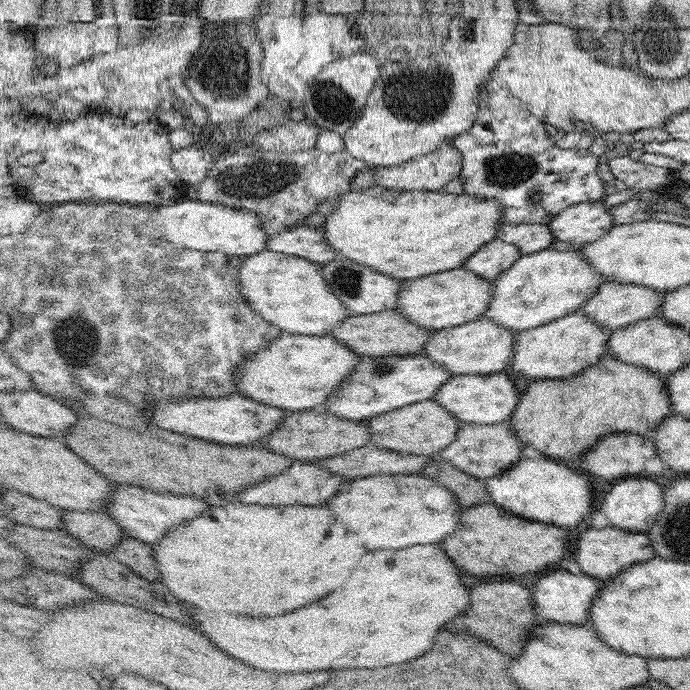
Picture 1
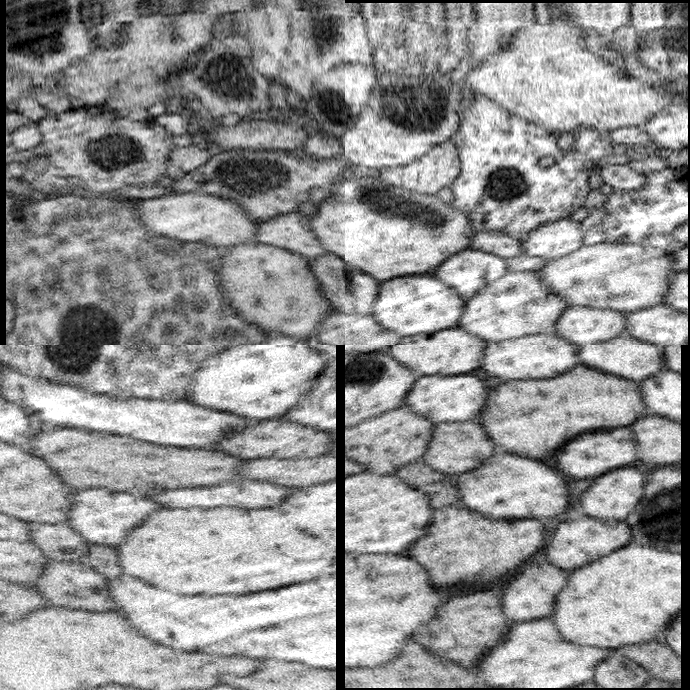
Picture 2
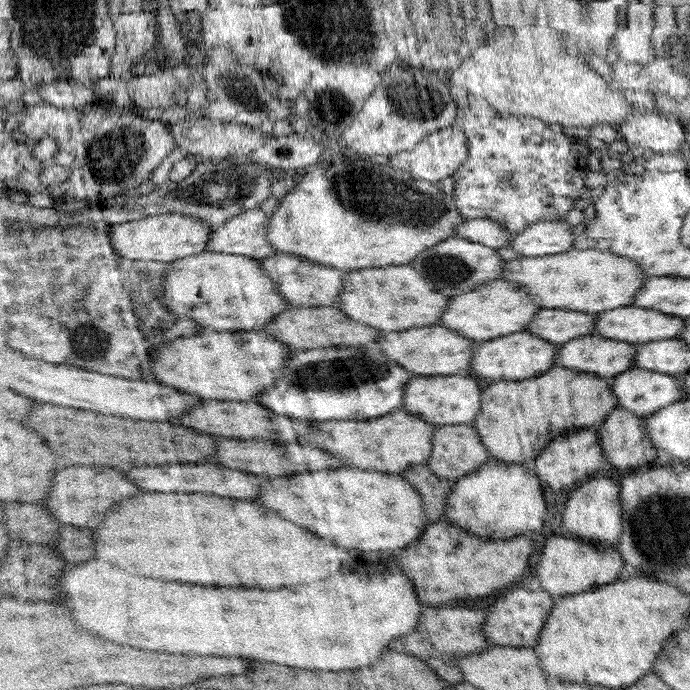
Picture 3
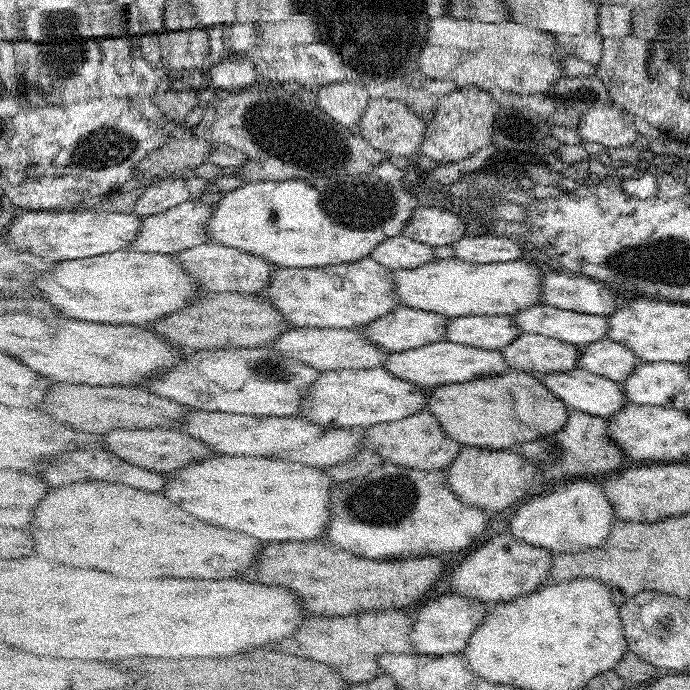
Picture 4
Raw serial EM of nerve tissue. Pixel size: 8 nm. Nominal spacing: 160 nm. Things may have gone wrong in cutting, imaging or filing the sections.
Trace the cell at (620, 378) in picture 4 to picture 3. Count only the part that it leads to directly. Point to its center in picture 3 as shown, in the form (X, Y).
(671, 356)

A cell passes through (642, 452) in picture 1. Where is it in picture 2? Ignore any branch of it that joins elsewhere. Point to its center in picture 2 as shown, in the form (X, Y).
(597, 452)

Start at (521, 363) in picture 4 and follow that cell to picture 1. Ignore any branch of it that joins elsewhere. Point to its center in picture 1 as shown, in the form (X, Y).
(667, 349)

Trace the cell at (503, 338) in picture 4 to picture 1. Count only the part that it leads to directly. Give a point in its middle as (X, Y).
(616, 305)

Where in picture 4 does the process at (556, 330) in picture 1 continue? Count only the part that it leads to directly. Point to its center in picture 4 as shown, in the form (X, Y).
(445, 363)

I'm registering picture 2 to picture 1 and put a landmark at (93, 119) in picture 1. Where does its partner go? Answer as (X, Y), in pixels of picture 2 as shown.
(78, 118)

